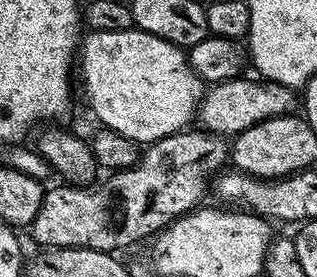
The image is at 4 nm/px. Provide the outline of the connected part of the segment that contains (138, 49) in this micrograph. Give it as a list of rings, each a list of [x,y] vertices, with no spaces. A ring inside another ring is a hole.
[[[134,26],[116,32],[84,35],[77,52],[77,72],[83,75],[83,92],[87,95],[92,114],[100,120],[99,124],[131,139],[138,146],[146,146],[174,132],[184,131],[190,125],[187,123],[196,119],[205,91],[203,81],[189,66],[184,49]]]

